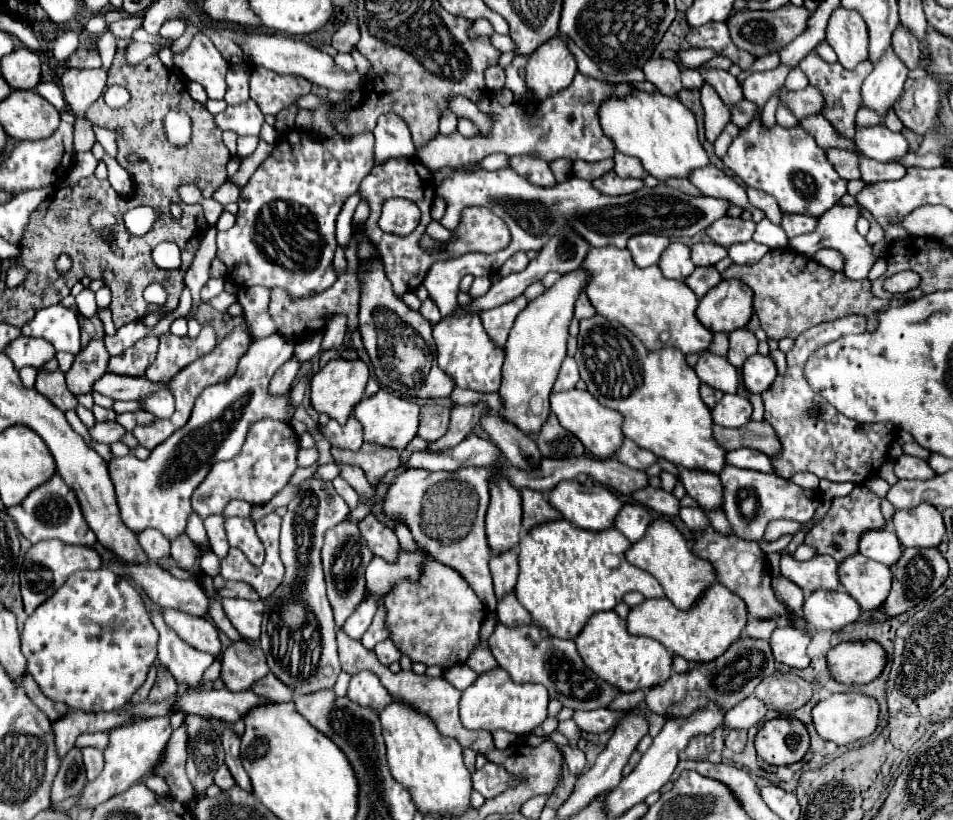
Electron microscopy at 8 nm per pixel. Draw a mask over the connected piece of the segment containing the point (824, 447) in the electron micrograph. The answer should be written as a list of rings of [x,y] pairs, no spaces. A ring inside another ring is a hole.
[[[830,323],[815,325],[794,341],[794,347],[786,353],[786,373],[778,375],[772,387],[762,393],[766,407],[764,421],[774,427],[778,441],[782,443],[780,455],[772,457],[772,467],[774,475],[782,479],[790,479],[794,473],[808,471],[834,483],[852,481],[860,485],[874,477],[886,462],[890,444],[895,439],[895,429],[890,423],[860,425],[854,419],[840,415],[832,405],[822,401],[822,397],[810,389],[804,377],[804,365],[818,347],[837,340],[826,336]]]

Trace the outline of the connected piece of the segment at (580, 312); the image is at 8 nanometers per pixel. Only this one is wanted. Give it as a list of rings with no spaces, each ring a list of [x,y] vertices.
[[[580,291],[578,299],[576,299],[576,307],[574,307],[574,317],[576,319],[586,319],[586,317],[592,317],[596,313],[596,309],[592,307],[592,303],[588,301],[586,293]]]

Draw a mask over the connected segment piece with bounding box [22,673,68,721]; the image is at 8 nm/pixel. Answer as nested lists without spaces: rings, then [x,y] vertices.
[[[28,673],[24,675],[22,685],[24,685],[24,691],[26,691],[26,695],[30,697],[30,701],[32,701],[40,711],[44,711],[50,721],[56,721],[58,717],[62,717],[62,715],[68,713],[68,707],[66,707],[64,703],[54,703],[52,699],[48,699],[48,697],[38,689],[38,685],[28,677]]]

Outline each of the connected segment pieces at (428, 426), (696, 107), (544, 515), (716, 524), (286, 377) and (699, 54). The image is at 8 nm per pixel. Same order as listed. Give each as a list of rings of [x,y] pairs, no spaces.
[[[454,403],[450,407],[440,407],[440,405],[436,405],[436,407],[426,405],[426,407],[422,407],[418,437],[426,439],[426,441],[436,441],[442,435],[446,435],[452,407],[454,407]]]
[[[682,89],[678,99],[694,113],[696,117],[696,123],[698,123],[698,135],[700,135],[700,141],[706,143],[704,139],[704,109],[702,109],[702,103],[700,103],[700,93],[698,91],[688,91],[688,89]]]
[[[522,489],[522,509],[524,509],[524,517],[522,517],[522,527],[526,531],[530,531],[536,525],[548,523],[548,521],[558,521],[562,519],[562,513],[558,513],[544,497],[540,491],[534,489]]]
[[[702,509],[704,511],[704,515],[708,517],[708,521],[710,521],[710,525],[714,527],[714,529],[718,529],[718,533],[728,533],[728,535],[732,535],[732,531],[730,531],[730,525],[728,525],[728,521],[726,521],[726,515],[722,513],[722,511],[706,511],[706,509]]]
[[[292,357],[290,361],[286,361],[286,363],[274,373],[268,391],[270,391],[274,397],[286,395],[286,393],[292,389],[292,383],[294,383],[294,379],[296,379],[296,375],[298,375],[298,369],[300,369],[300,363],[298,363],[294,357]]]
[[[688,49],[688,51],[678,51],[680,53],[680,57],[682,57],[682,65],[686,65],[686,67],[696,67],[696,65],[704,65],[704,63],[708,63],[710,59],[714,59],[714,57],[718,57],[718,53],[714,51],[714,49]]]

